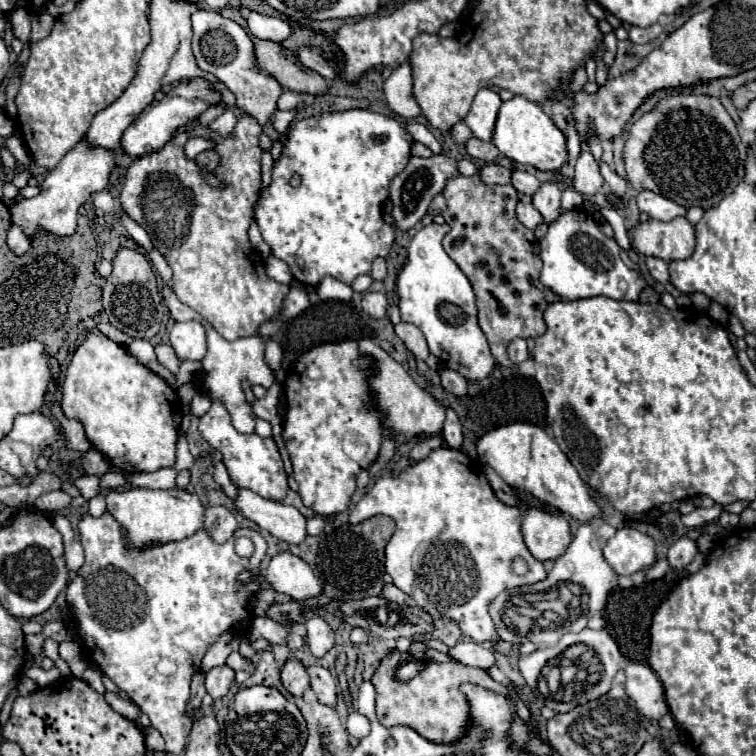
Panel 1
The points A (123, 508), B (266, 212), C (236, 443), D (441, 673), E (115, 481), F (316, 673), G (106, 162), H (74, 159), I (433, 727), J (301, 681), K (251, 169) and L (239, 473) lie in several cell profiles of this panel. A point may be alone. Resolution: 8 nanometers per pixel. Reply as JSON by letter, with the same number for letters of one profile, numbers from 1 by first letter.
{"A":1,"B":2,"C":3,"D":4,"E":5,"F":6,"G":7,"H":7,"I":4,"J":8,"K":9,"L":3}

